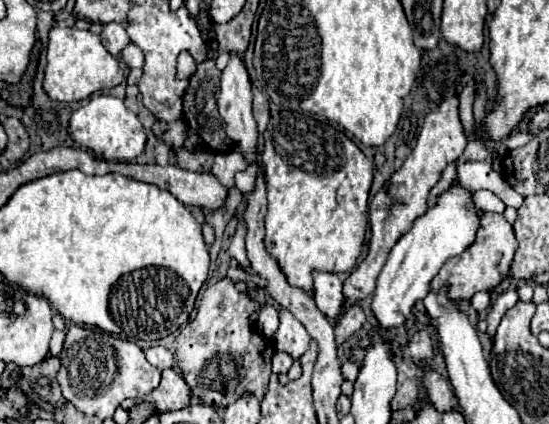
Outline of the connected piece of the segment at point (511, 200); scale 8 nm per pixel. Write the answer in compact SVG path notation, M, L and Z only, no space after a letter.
M483 160L483 162L463 162L463 164L457 164L457 176L459 180L463 182L465 188L471 188L471 190L491 190L493 194L497 194L505 206L511 206L511 208L519 208L523 204L523 196L517 194L507 182L503 176L499 176L493 168L491 168L491 162L489 160Z

